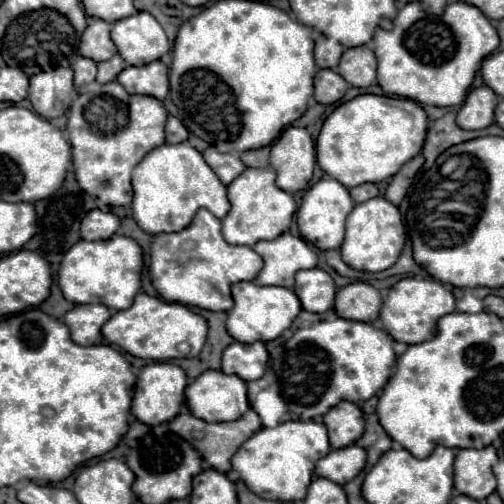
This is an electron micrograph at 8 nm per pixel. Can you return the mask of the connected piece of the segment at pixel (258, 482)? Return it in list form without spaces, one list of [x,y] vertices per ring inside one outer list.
[[[289,420],[275,428],[261,428],[233,456],[231,464],[251,492],[277,502],[295,502],[307,496],[315,462],[331,452],[325,424]]]

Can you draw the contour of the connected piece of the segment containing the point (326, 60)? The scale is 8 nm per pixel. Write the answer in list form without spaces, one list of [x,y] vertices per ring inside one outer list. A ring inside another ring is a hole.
[[[319,36],[315,40],[315,60],[319,68],[331,68],[335,70],[339,64],[339,58],[343,54],[343,46],[335,40],[329,40],[325,36]]]

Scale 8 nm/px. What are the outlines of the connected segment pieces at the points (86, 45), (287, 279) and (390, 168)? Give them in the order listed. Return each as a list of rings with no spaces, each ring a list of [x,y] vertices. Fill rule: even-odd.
[[[89,18],[89,26],[81,34],[81,44],[79,44],[81,56],[91,58],[95,62],[103,62],[103,60],[109,60],[111,56],[115,56],[117,48],[109,36],[111,28],[113,26],[105,20]]]
[[[289,232],[271,242],[257,242],[253,250],[263,258],[265,266],[257,274],[259,286],[285,286],[295,284],[295,272],[317,266],[317,254],[303,238],[295,238]]]
[[[361,94],[347,104],[339,104],[325,120],[317,136],[317,164],[347,188],[365,182],[377,184],[397,174],[403,164],[421,152],[425,134],[427,114],[417,102],[407,98]]]

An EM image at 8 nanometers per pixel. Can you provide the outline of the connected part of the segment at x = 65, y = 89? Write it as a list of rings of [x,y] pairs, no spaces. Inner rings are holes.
[[[55,68],[31,76],[29,102],[43,118],[59,118],[73,100],[73,70]]]

